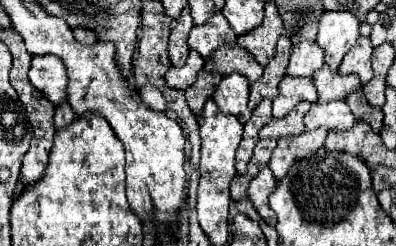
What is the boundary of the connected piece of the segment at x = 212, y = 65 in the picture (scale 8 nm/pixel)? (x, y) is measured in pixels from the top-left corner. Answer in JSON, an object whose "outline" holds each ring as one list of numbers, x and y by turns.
{"outline":[[222,44,220,48,216,48,214,54,205,59,204,69,208,72,220,72,222,76,238,72,246,76,250,84,256,82,264,72,254,56,238,44]]}

